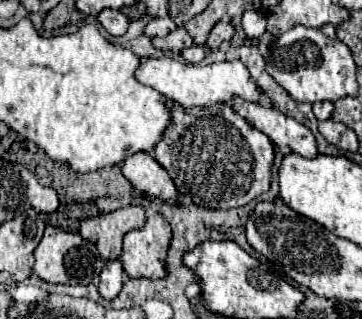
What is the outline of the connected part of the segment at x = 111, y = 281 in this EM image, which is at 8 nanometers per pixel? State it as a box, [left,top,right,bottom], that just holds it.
[98,261,124,301]

